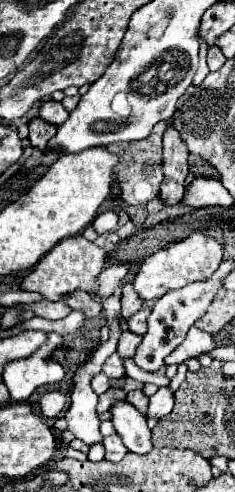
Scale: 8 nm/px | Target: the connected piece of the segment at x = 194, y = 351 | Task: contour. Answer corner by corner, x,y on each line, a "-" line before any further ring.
193,326
187,332
187,338
179,344
179,348
175,348
173,354
169,354
167,364
183,364
189,358
197,358
201,354
209,354
215,348
219,348
215,344
215,340
211,340
211,336
207,332
201,332
197,326

